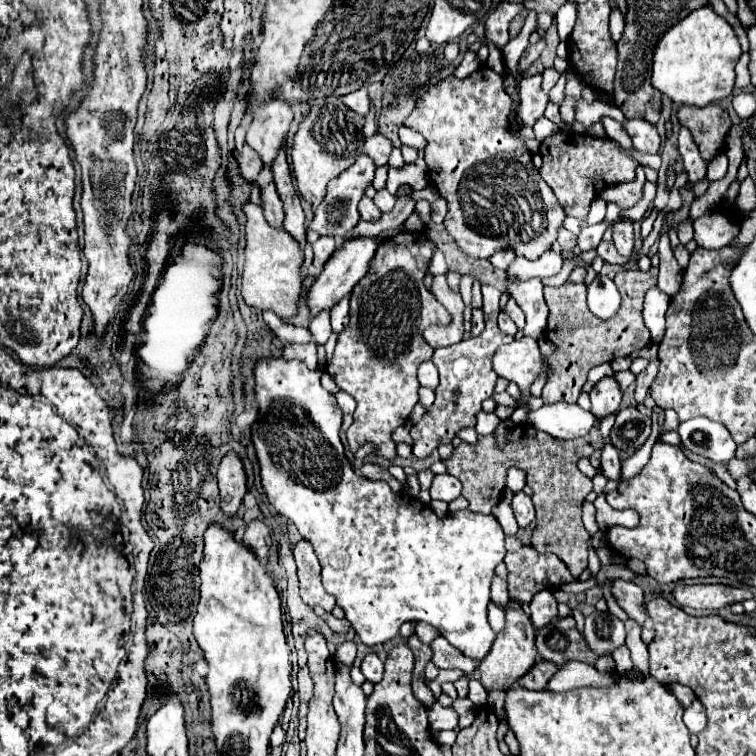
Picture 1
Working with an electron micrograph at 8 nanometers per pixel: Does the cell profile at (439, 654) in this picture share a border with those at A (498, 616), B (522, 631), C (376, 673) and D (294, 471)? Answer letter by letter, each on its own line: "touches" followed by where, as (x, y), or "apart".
A: apart
B: touches (473, 670)
C: apart
D: touches (458, 648)

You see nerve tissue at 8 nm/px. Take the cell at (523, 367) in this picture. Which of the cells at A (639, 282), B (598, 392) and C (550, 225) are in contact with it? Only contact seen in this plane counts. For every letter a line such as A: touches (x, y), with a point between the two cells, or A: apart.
A: touches (546, 365)
B: apart
C: apart

